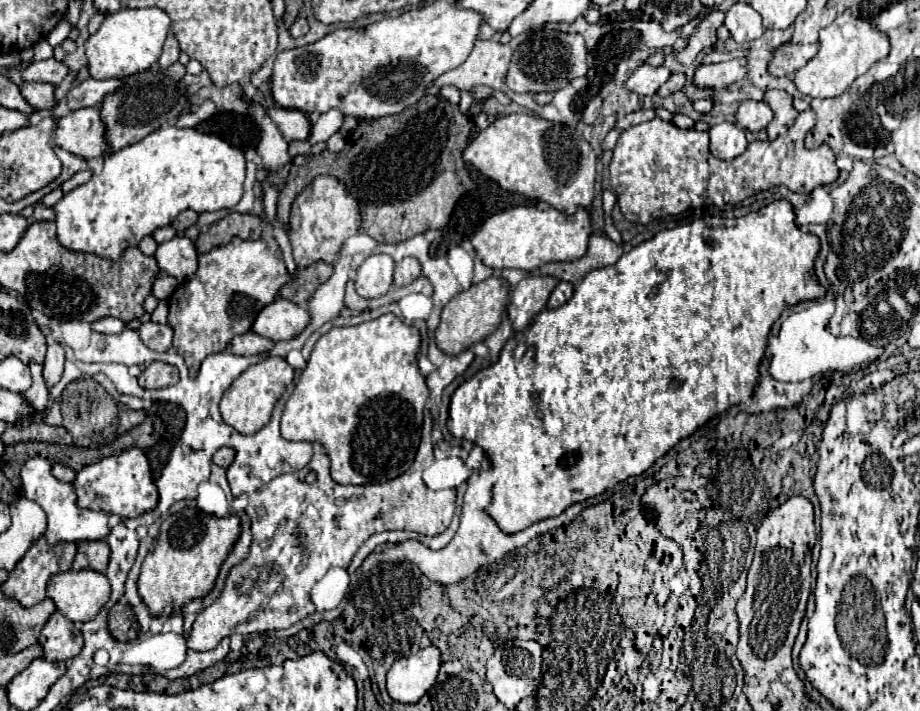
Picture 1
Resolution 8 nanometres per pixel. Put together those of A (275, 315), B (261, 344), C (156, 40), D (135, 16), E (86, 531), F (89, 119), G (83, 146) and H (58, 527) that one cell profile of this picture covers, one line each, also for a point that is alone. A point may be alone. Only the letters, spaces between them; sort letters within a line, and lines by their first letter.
A
B
C D
E H
F G

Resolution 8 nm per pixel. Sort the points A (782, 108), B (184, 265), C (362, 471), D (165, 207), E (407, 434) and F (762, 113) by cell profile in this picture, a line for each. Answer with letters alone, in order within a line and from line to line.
A
B
C E
D
F

